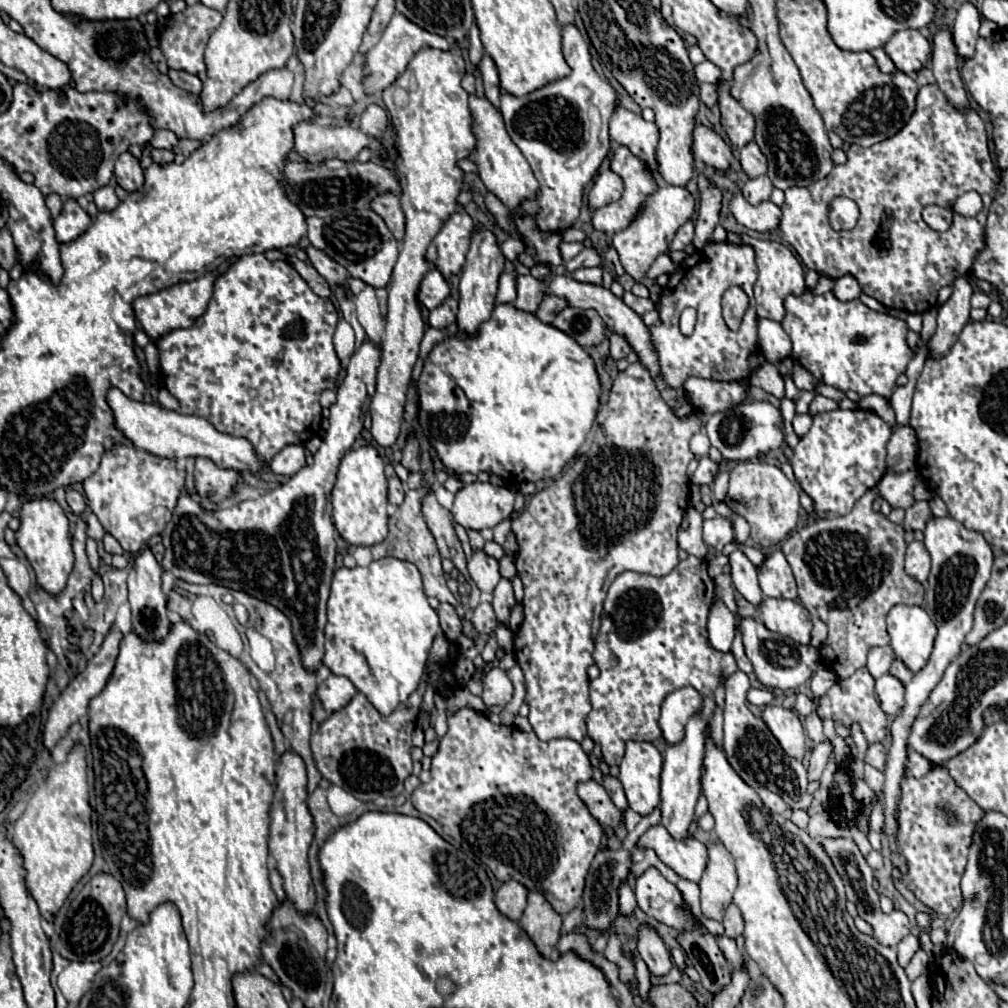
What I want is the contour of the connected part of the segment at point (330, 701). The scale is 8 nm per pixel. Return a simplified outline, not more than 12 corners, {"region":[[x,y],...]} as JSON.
{"region":[[330,675],[312,699],[312,719],[326,721],[356,695],[350,679]]}

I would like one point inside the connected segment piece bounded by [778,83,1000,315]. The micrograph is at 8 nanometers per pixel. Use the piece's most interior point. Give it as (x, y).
(942, 152)

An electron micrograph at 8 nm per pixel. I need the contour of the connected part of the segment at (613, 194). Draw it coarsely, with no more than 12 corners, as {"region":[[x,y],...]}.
{"region":[[604,169],[588,195],[590,209],[622,197],[624,181]]}

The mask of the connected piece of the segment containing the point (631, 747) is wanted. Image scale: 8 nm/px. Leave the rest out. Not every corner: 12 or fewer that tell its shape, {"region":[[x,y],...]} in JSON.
{"region":[[630,741],[620,763],[628,807],[650,815],[660,803],[662,755]]}

